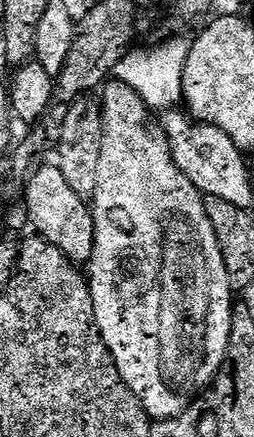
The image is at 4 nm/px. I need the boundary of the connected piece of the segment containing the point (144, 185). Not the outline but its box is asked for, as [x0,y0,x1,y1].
[87,78,235,421]

